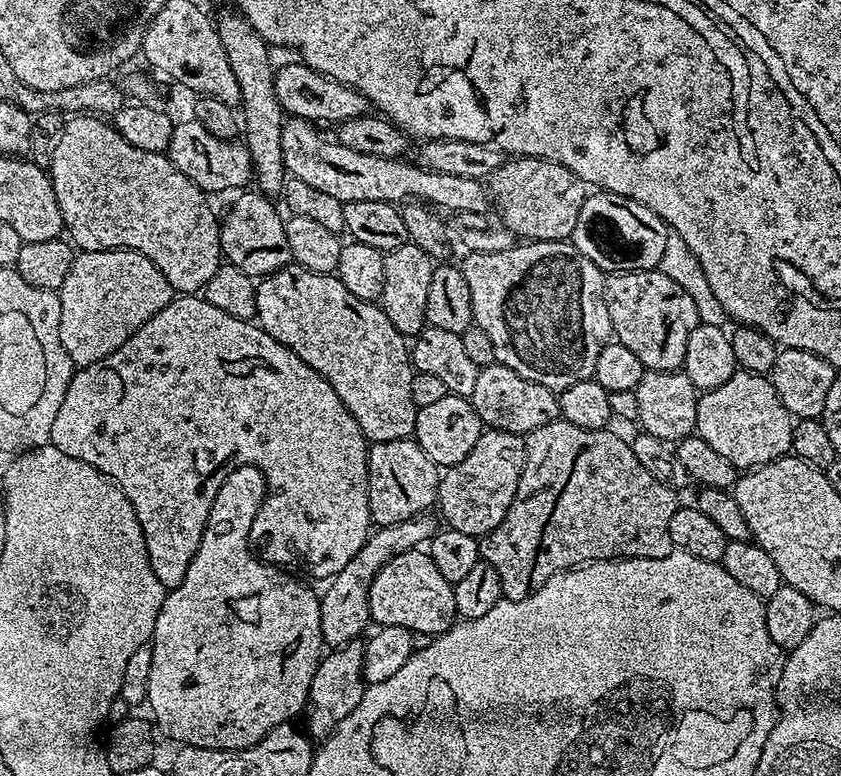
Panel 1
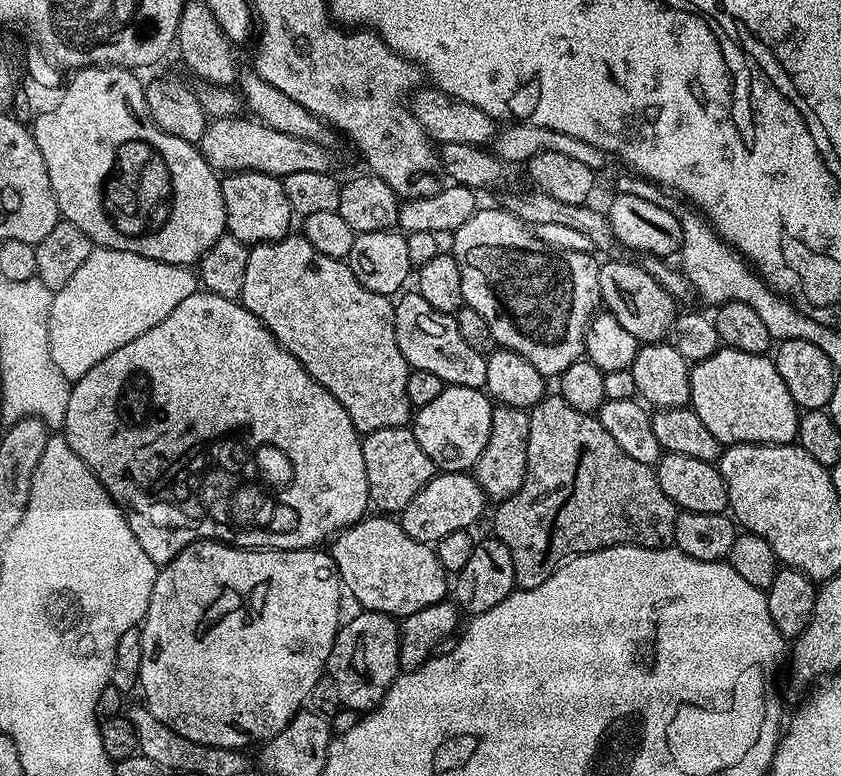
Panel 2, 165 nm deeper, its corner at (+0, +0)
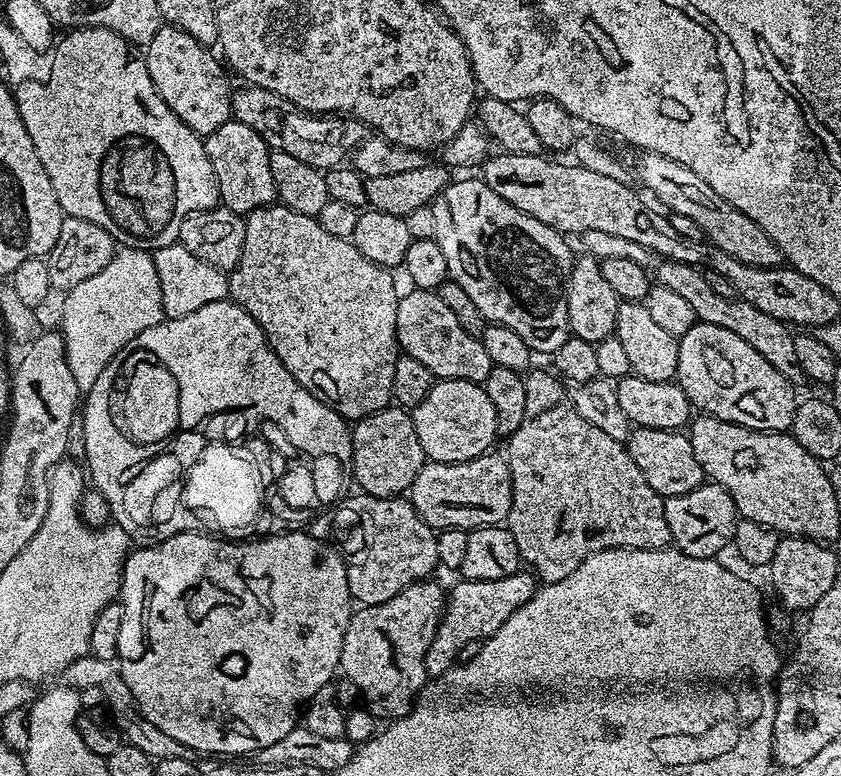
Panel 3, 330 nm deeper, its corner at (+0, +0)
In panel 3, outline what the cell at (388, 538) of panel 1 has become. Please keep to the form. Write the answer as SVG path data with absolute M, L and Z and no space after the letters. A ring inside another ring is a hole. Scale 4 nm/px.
M485 454L461 464L426 462L410 489L414 510L433 530L503 525L512 505L512 475L503 455Z

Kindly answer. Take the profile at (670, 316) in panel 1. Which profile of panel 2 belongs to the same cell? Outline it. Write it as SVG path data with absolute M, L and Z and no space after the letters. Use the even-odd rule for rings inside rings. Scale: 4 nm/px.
M605 259L600 264L600 298L603 307L612 312L614 318L618 318L618 322L622 322L623 328L630 330L630 334L634 334L636 340L646 344L663 341L671 333L672 324L677 318L677 301L673 300L672 295L666 290L662 290L662 286L658 286L658 282L654 282L654 278L650 278L650 274L646 274L646 270L642 270L639 263L628 263L624 260Z

